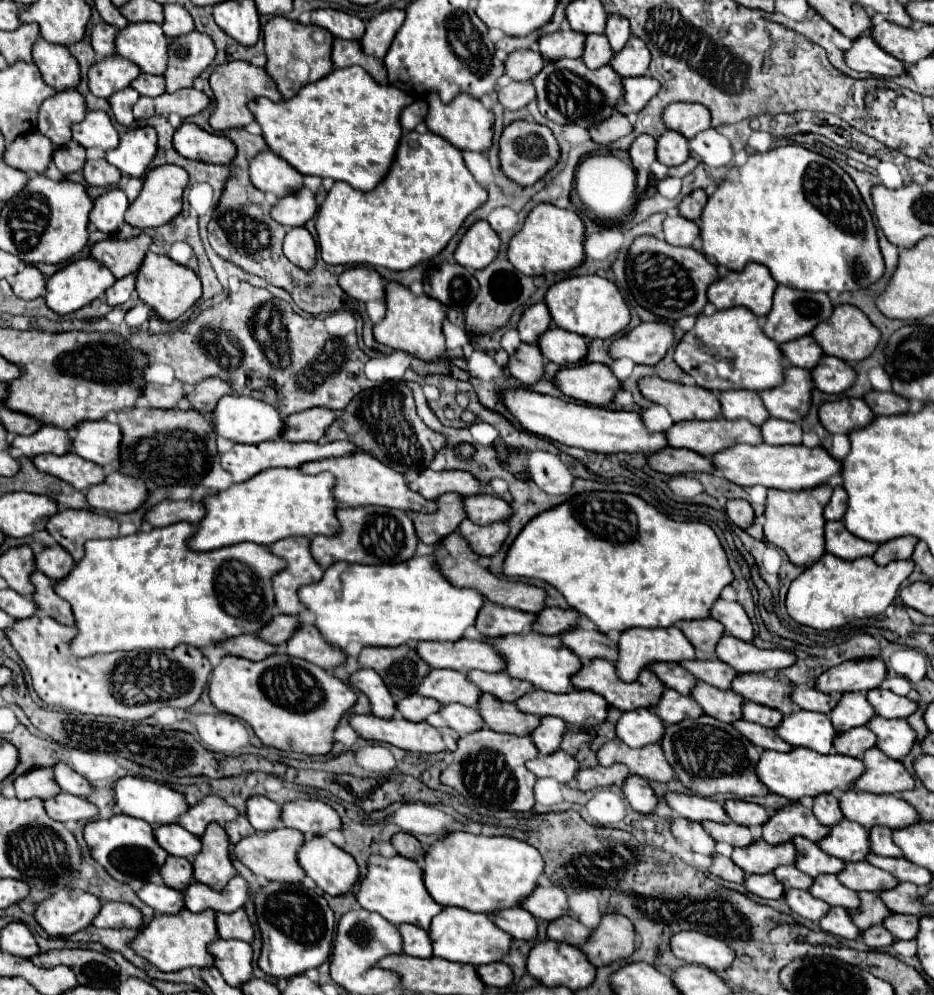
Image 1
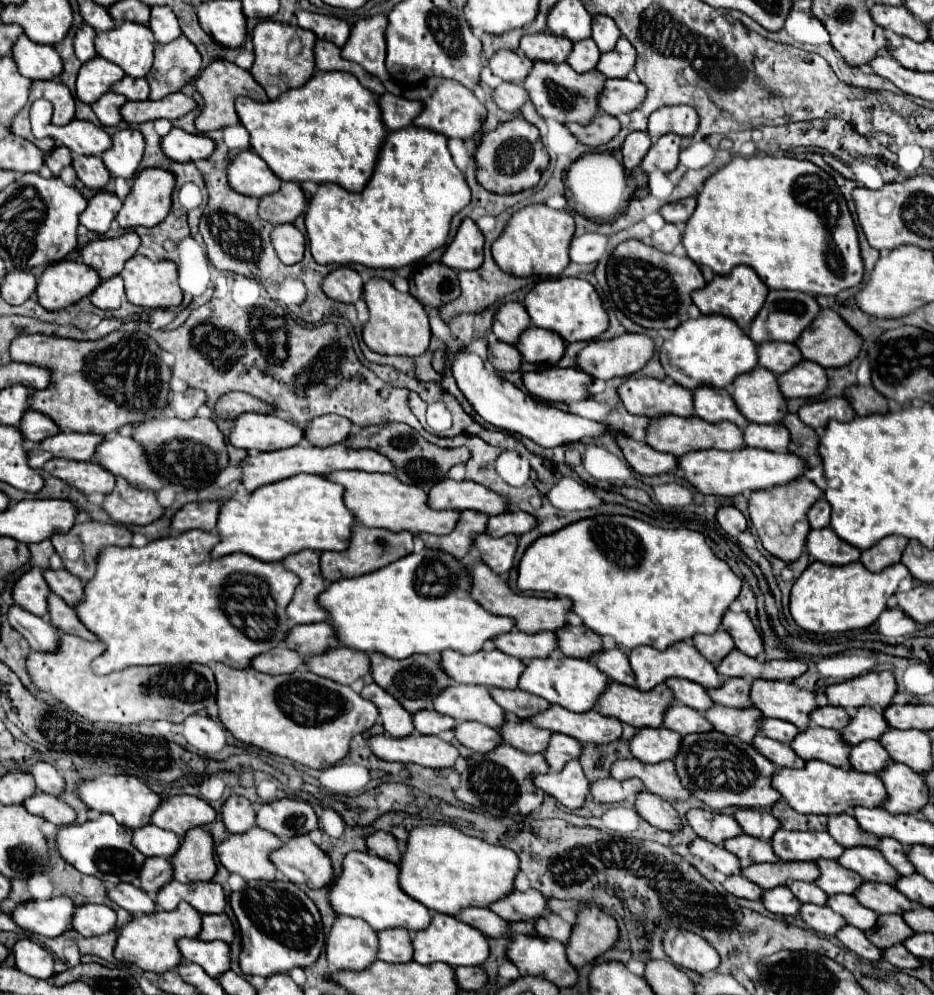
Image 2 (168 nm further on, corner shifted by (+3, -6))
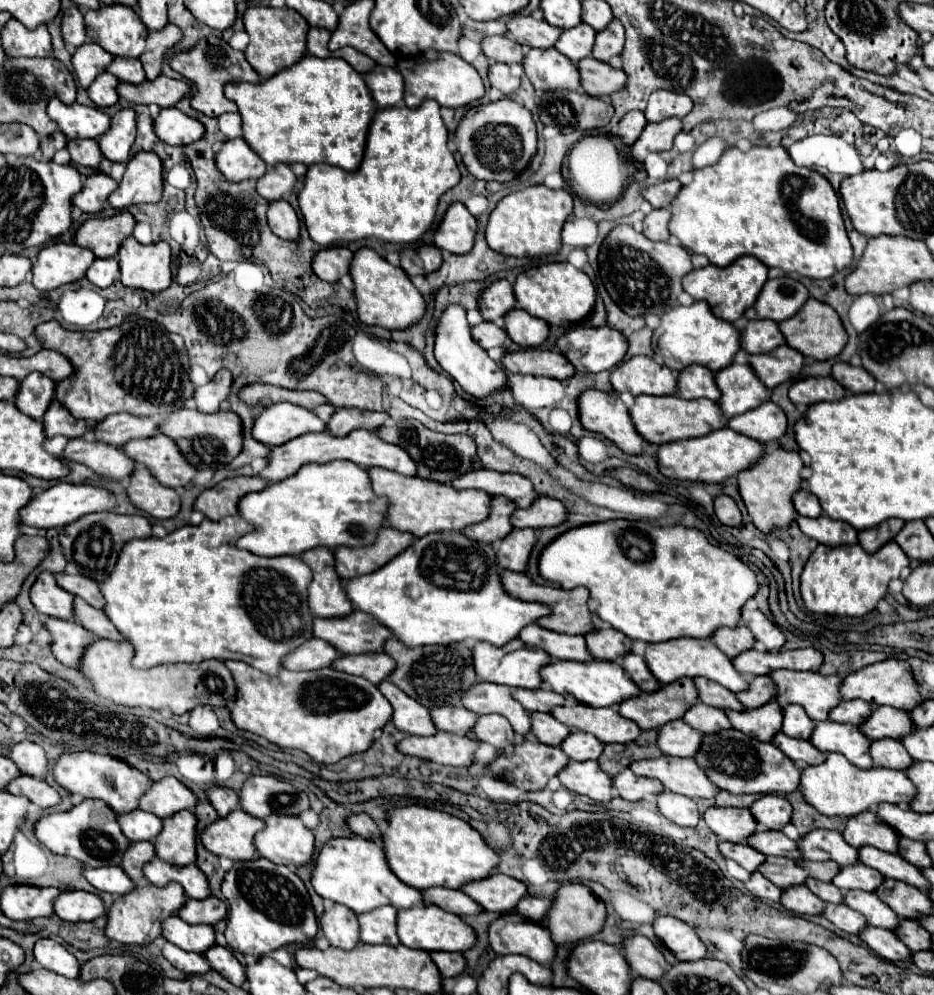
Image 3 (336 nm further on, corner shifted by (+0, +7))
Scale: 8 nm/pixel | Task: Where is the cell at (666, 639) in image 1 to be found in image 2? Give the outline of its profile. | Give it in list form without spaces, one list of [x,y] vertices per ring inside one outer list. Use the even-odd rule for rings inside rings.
[[[690,640],[686,642],[678,642],[674,646],[670,646],[668,650],[656,650],[650,646],[638,646],[630,652],[630,666],[636,674],[636,688],[638,690],[652,690],[654,686],[666,682],[668,678],[686,678],[690,682],[696,682],[704,688],[712,688],[712,686],[722,686],[722,680],[714,668],[714,664],[710,664],[696,648]]]

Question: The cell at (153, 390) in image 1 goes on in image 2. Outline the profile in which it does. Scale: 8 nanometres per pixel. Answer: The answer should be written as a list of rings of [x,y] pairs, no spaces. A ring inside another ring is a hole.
[[[188,390],[184,394],[174,394],[170,398],[170,410],[182,418],[182,420],[190,420],[196,416],[198,408],[206,404],[206,392],[202,390]]]

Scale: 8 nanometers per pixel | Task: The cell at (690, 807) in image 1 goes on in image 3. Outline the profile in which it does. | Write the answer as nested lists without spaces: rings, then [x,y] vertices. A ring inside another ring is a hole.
[[[709,807],[703,813],[703,819],[721,841],[731,843],[745,843],[747,837],[757,829],[757,821],[749,813],[749,809]]]

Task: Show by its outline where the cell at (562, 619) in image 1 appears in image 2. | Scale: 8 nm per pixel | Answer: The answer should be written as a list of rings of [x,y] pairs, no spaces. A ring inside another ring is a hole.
[[[564,626],[562,630],[556,632],[558,636],[558,646],[564,656],[570,658],[582,658],[590,660],[594,654],[602,652],[602,638],[594,634],[586,626]]]

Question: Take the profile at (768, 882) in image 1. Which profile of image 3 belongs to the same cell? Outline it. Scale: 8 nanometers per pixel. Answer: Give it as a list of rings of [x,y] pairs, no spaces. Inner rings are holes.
[[[791,885],[783,889],[781,905],[797,915],[819,915],[825,907],[825,903],[815,893],[809,893],[805,885]]]

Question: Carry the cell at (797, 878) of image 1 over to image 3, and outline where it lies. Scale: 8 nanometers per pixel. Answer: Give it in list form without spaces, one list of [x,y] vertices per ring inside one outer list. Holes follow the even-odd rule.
[[[807,879],[805,885],[823,901],[827,903],[843,903],[843,893],[833,885],[833,883],[825,883],[825,881],[817,881],[817,879]]]

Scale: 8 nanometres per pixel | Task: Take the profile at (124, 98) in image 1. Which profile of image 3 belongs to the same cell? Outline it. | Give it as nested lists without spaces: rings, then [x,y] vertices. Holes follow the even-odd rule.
[[[101,73],[93,85],[87,89],[91,101],[97,105],[97,107],[111,107],[117,103],[119,95],[117,95],[117,85],[119,85],[119,79],[113,77],[111,73]]]

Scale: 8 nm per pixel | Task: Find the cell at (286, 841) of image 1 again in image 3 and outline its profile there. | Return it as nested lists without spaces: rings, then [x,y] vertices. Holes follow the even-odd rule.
[[[235,809],[229,817],[209,825],[201,833],[201,841],[215,855],[229,857],[233,861],[253,861],[259,857],[255,835],[261,829],[265,829],[265,821],[245,813],[243,809]]]

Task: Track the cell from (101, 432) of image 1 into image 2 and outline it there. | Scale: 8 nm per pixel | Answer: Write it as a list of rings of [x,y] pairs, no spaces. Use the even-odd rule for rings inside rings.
[[[118,432],[106,436],[106,440],[98,446],[94,460],[102,464],[106,470],[110,470],[114,476],[126,478],[136,488],[158,492],[164,486],[168,486],[168,482],[162,476],[158,476],[150,466],[150,460],[146,458],[142,444],[134,438],[120,436]]]

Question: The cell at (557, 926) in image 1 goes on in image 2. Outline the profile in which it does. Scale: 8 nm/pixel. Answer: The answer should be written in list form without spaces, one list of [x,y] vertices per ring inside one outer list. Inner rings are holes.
[[[546,914],[544,918],[534,918],[534,928],[536,928],[538,936],[554,938],[554,940],[560,940],[562,944],[566,944],[568,938],[570,938],[570,928],[572,926],[556,914]]]

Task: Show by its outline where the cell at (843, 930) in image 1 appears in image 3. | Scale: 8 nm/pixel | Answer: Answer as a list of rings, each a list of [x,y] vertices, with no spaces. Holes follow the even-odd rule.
[[[867,925],[865,929],[861,929],[859,939],[861,939],[873,953],[877,953],[879,957],[883,957],[883,959],[887,959],[887,961],[909,959],[909,949],[905,949],[905,945],[895,937],[893,931]]]

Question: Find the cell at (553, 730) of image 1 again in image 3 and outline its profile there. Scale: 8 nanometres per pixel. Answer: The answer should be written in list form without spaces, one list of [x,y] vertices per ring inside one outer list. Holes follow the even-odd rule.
[[[571,731],[559,747],[573,761],[597,759],[603,751],[603,743],[585,731]]]

